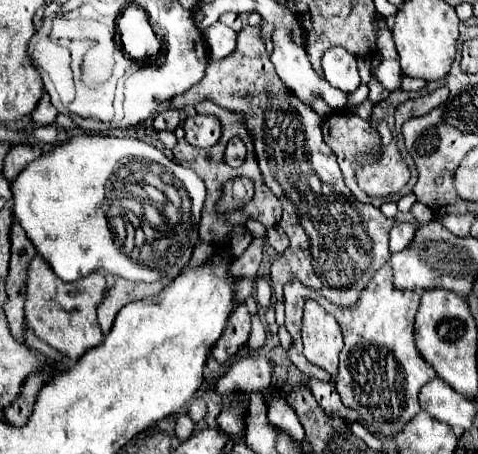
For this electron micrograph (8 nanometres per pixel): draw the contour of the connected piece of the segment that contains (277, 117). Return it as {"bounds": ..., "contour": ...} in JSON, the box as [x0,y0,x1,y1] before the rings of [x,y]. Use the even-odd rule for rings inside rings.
{"bounds":[172,27,394,309],"contour":[[[244,27],[238,33],[238,47],[234,55],[228,55],[226,59],[214,63],[210,61],[202,83],[196,83],[194,87],[190,87],[190,91],[172,99],[172,109],[182,109],[184,105],[196,105],[202,99],[214,101],[230,111],[240,111],[246,115],[246,127],[254,137],[258,165],[262,169],[264,181],[284,205],[280,227],[290,237],[290,247],[272,263],[272,273],[270,273],[272,281],[300,281],[308,289],[318,291],[330,303],[336,303],[346,309],[352,307],[352,303],[360,299],[360,293],[364,291],[366,283],[390,259],[388,231],[390,225],[394,225],[394,219],[384,217],[382,211],[376,209],[374,205],[358,203],[358,199],[354,199],[350,189],[344,185],[336,157],[322,139],[322,131],[320,131],[322,119],[314,113],[314,109],[300,103],[286,87],[282,87],[282,81],[278,79],[278,73],[274,71],[270,63],[270,55],[264,47],[260,27]],[[310,175],[316,175],[320,181],[320,189],[314,193],[310,193]]]}

